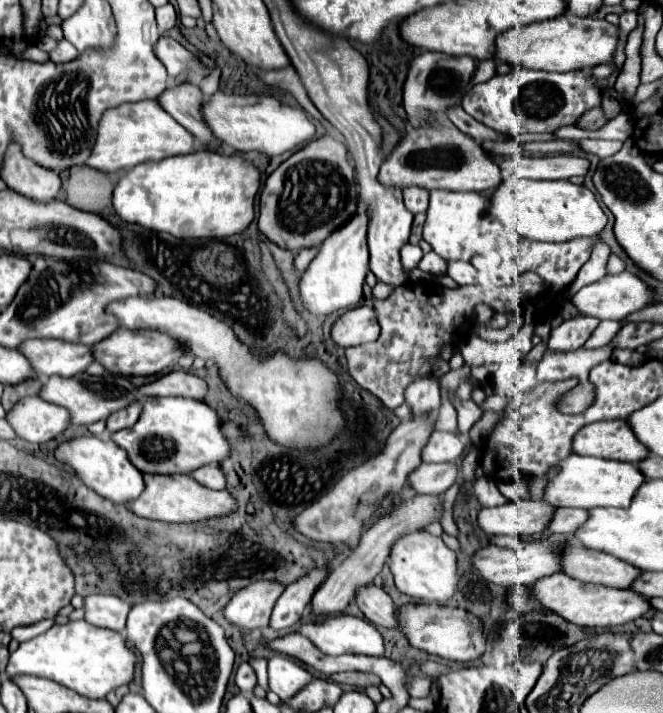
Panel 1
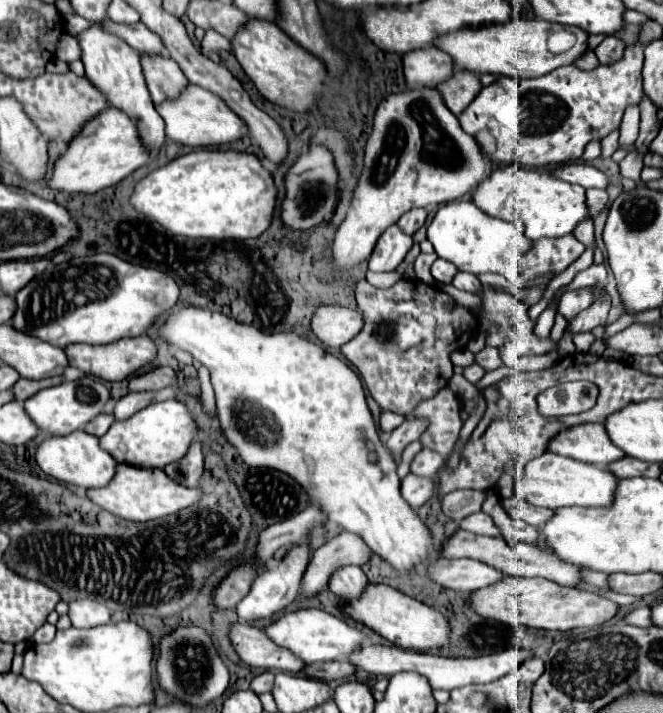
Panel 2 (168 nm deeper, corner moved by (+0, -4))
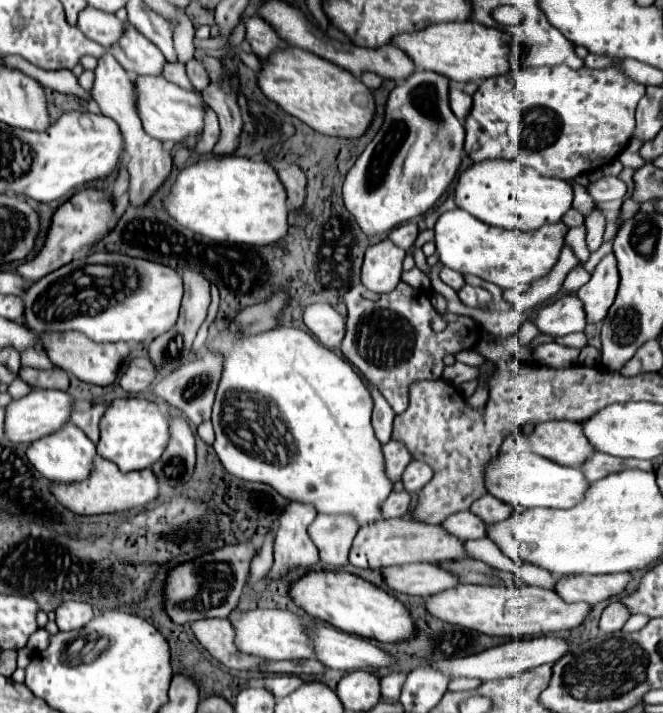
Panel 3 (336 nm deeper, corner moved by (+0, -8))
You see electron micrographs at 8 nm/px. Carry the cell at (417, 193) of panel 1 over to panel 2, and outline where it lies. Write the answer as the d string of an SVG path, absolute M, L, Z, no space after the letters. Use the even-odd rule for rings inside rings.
M413 208L413 210L409 210L407 214L403 214L399 218L397 226L401 228L401 232L413 236L425 224L425 218L427 218L427 212L423 208Z

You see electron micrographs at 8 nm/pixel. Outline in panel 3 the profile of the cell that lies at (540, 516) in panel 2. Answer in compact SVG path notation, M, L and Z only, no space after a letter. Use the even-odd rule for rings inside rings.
M485 494L485 496L479 498L477 502L473 502L471 510L473 510L481 520L485 520L485 524L489 524L489 526L491 526L491 524L497 524L497 522L503 522L503 520L511 518L511 516L517 512L511 504L501 502L501 500L497 500L495 496L491 496L491 494Z

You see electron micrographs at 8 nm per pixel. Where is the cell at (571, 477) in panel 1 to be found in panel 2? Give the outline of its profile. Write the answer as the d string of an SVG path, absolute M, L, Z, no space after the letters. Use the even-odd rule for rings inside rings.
M545 452L525 466L523 494L527 502L551 510L563 506L607 506L613 500L617 482L619 480L607 468Z

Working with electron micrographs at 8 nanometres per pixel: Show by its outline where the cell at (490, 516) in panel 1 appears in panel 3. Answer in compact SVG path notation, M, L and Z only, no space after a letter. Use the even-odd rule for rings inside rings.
M471 510L469 512L457 512L445 520L443 528L449 528L453 536L461 536L463 540L477 540L487 536L487 524L475 516Z

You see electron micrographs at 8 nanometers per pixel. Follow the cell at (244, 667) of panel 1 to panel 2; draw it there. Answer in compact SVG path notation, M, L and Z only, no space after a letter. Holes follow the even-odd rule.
M263 672L263 674L255 676L253 682L251 682L251 690L253 690L255 694L271 692L271 688L273 688L273 676L275 676L273 672Z

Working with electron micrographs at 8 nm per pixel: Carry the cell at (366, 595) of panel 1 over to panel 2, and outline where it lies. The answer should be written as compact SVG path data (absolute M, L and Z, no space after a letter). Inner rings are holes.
M345 566L339 568L337 572L333 572L333 576L329 578L329 588L333 594L337 594L339 598L343 598L345 602L351 602L353 596L361 596L363 588L369 584L367 576L363 574L363 570L359 566Z

